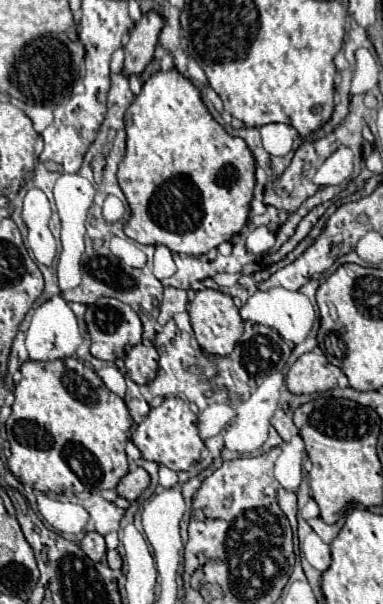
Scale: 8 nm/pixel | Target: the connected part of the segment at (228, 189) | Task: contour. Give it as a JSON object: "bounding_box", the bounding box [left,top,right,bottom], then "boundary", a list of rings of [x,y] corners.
{"bounding_box":[117,67,255,255],"boundary":[[[175,67],[169,71],[157,71],[153,73],[145,83],[141,93],[135,97],[135,101],[131,103],[131,107],[125,113],[125,129],[127,129],[127,153],[119,165],[117,171],[117,179],[119,179],[119,187],[127,197],[127,203],[131,207],[131,219],[125,225],[125,235],[135,239],[137,243],[143,245],[167,245],[171,251],[175,253],[185,253],[185,255],[203,255],[209,253],[211,249],[215,249],[217,245],[221,245],[223,241],[229,241],[235,233],[239,233],[249,219],[249,203],[253,199],[253,187],[255,187],[255,159],[247,147],[247,143],[241,137],[233,137],[229,135],[215,119],[213,115],[207,111],[205,103],[201,101],[199,89],[187,79],[183,77]]]}

